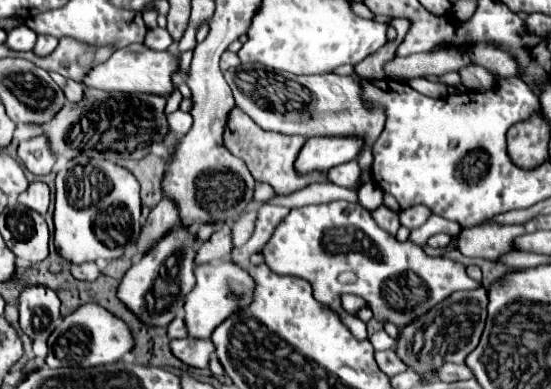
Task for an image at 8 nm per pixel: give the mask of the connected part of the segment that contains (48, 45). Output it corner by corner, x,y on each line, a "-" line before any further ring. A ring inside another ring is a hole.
39,36
37,46
35,46
35,54
37,56
49,56
57,48
57,44
59,44
59,40
55,40
53,36

